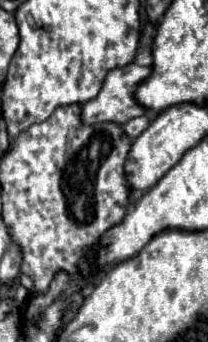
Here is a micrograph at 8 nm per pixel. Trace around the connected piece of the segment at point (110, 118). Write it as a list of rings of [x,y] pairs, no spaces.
[[[128,64],[124,68],[116,68],[108,74],[100,94],[82,106],[84,124],[96,122],[118,122],[126,124],[136,116],[144,116],[146,108],[142,108],[134,92],[136,88],[150,76],[150,66]]]

